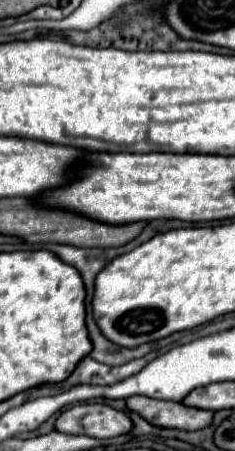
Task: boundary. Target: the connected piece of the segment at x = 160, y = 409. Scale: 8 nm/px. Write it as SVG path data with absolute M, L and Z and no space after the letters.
M131 396L127 398L127 406L139 412L143 418L147 418L155 426L179 428L179 430L207 428L211 426L213 414L215 414L211 410L185 406L183 402L157 400L157 398L147 398L147 396Z

